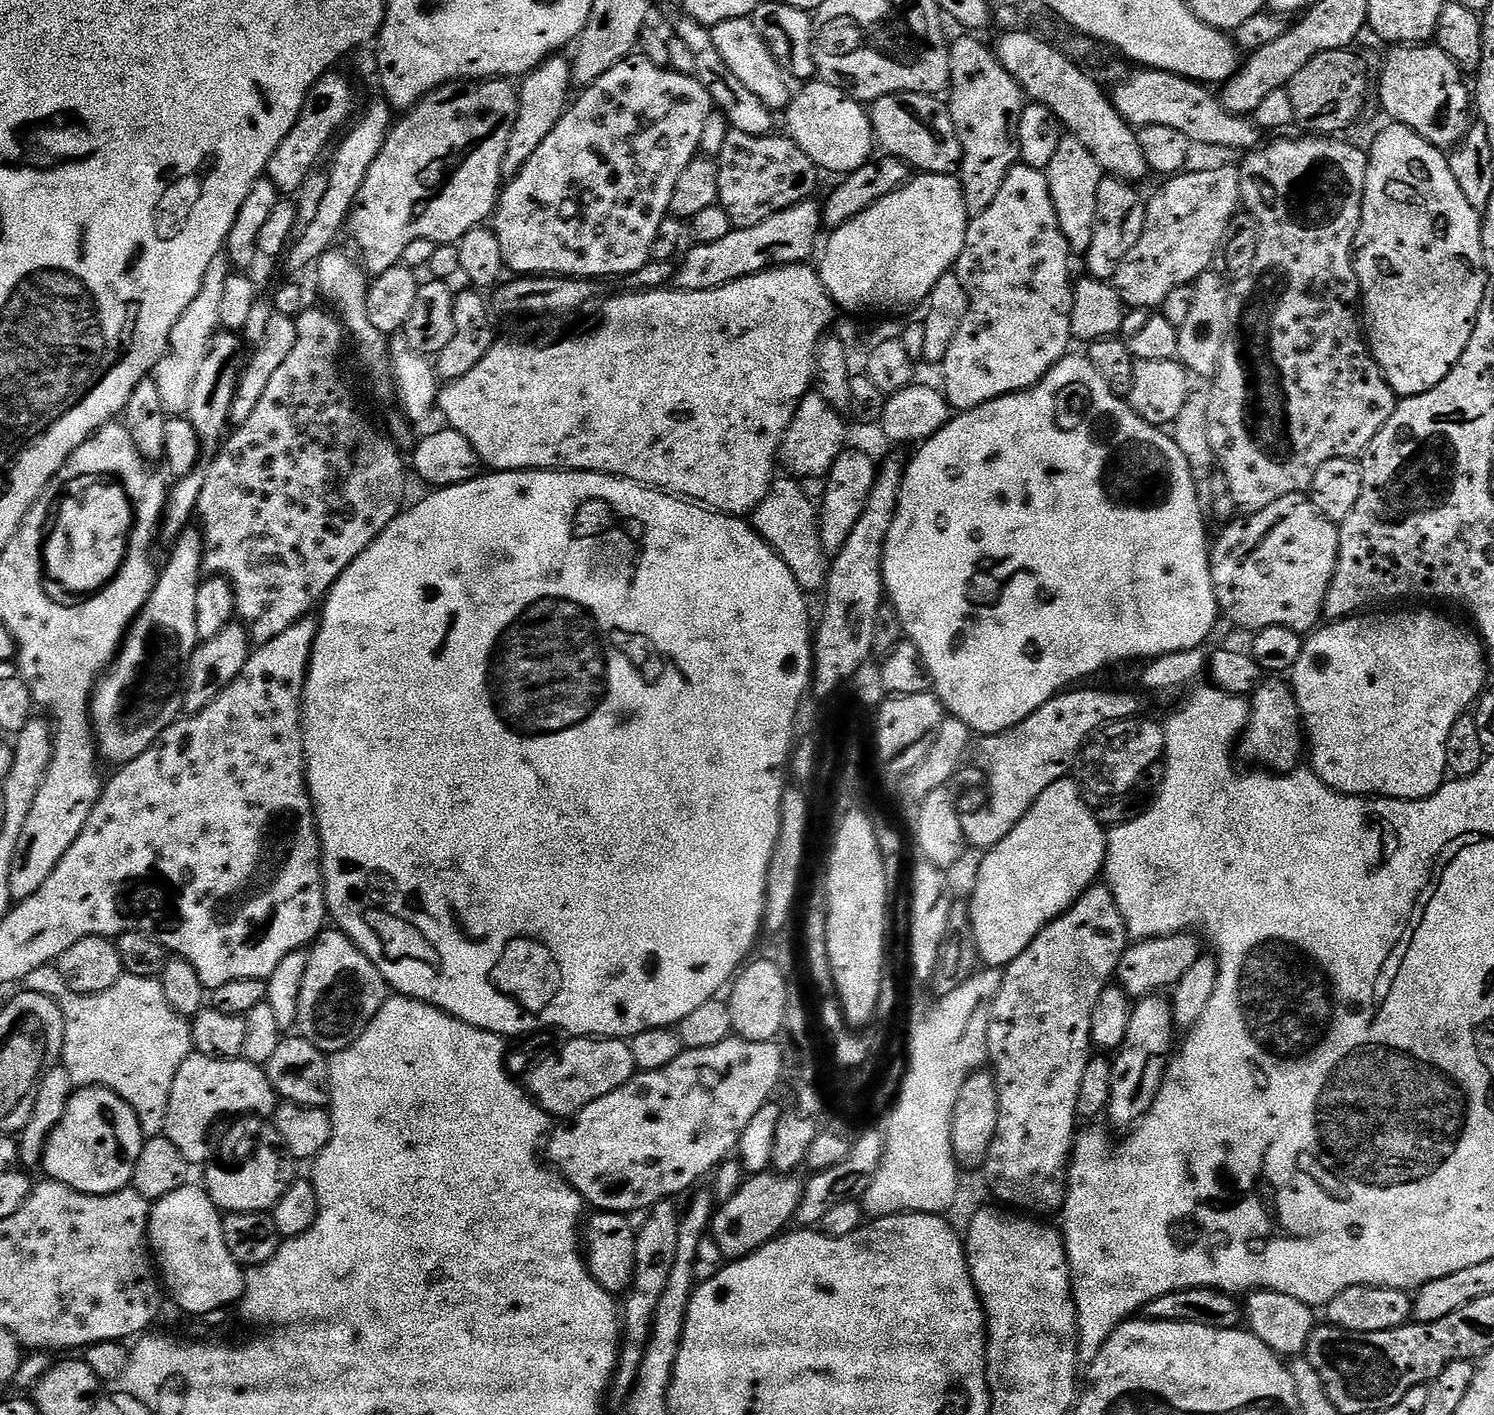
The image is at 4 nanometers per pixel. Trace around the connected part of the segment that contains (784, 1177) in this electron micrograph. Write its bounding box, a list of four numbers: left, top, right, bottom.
[710,1170,804,1261]

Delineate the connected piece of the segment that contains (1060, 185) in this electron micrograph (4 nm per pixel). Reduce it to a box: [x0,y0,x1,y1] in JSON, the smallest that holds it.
[1046,134,1102,253]

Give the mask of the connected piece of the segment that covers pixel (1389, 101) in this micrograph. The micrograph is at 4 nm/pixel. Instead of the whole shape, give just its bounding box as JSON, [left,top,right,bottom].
[1380,44,1470,150]

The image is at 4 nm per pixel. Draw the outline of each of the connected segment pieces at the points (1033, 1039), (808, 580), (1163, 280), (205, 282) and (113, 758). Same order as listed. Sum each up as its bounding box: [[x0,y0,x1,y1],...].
[[982,886,1130,1218],[750,478,826,594],[1110,167,1241,310],[152,255,230,416],[92,526,204,766]]

